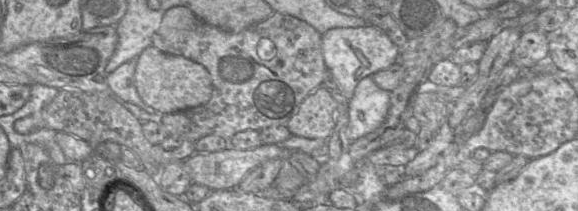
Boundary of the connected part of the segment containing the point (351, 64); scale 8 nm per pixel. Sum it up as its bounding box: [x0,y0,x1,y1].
[321,24,400,100]

